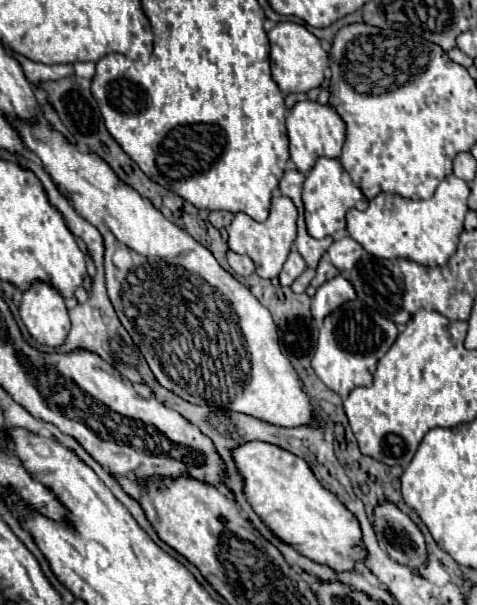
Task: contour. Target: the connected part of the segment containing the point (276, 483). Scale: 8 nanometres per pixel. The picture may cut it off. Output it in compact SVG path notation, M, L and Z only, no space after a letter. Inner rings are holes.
M261 441L237 447L233 451L233 459L245 479L247 501L281 541L293 545L311 561L327 565L335 573L353 571L355 565L365 563L369 553L365 553L359 521L315 479L305 459Z

